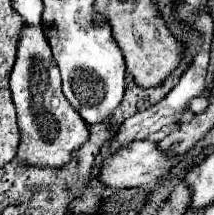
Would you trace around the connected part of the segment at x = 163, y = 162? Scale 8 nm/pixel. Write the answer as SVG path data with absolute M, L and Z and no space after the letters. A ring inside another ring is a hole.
M150 140L132 142L110 154L100 168L100 182L108 188L146 188L162 180L180 160L156 150Z

